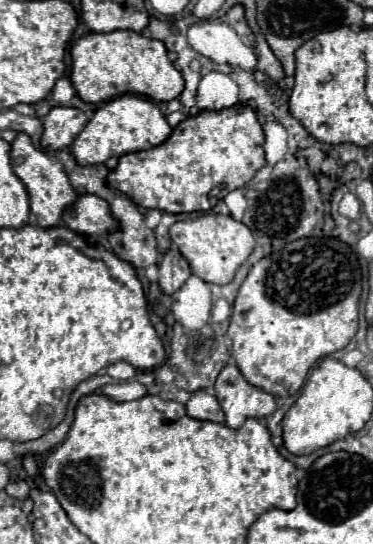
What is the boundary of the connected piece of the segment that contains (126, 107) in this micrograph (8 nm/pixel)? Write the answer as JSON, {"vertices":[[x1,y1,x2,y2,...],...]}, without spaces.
{"vertices":[[123,94,119,98,109,100,103,104,93,118,87,122,87,126,79,132,79,136,71,144,71,154,81,166,101,164,111,156,123,156,129,152,149,150,159,144,163,144,171,134,171,126,167,124,165,116,159,112,159,108,141,96]]}

